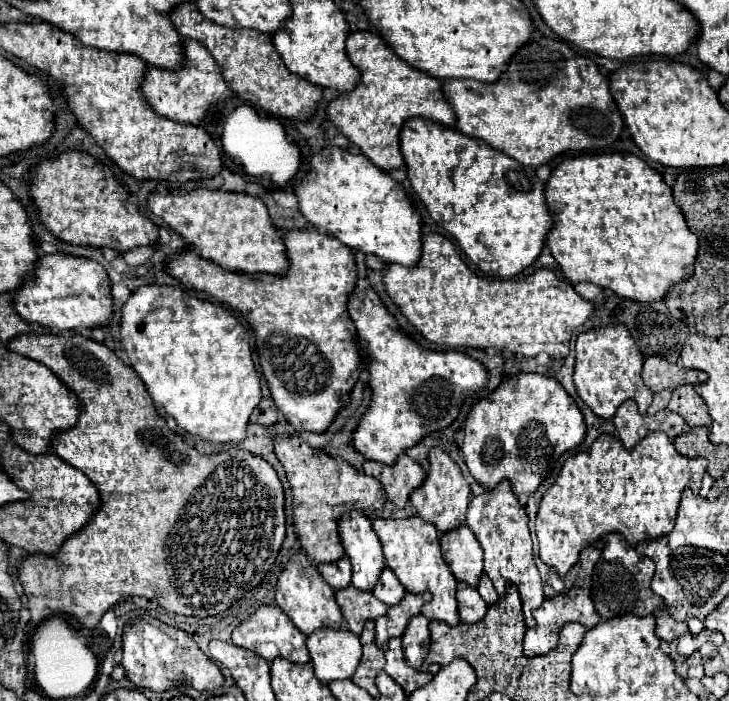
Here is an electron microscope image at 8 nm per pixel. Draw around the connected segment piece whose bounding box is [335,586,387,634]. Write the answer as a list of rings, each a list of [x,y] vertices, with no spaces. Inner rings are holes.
[[[355,586],[337,590],[335,600],[343,610],[343,618],[347,620],[349,630],[355,634],[361,634],[365,620],[375,620],[387,610],[387,606],[381,600],[377,600],[371,592],[359,590]]]

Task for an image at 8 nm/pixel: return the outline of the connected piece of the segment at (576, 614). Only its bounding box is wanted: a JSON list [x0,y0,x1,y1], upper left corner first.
[523,546,601,656]

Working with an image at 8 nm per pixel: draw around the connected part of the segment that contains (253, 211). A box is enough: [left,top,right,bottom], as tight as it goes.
[147,188,287,274]

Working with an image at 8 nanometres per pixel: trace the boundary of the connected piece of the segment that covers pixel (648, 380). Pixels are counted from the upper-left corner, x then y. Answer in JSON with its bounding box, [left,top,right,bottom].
[641,356,707,392]

